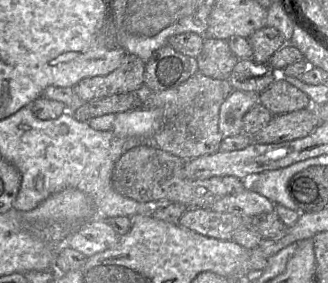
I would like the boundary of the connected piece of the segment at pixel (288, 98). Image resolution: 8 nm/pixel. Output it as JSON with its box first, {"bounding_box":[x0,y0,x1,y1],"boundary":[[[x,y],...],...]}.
{"bounding_box":[258,76,312,115],"boundary":[[[280,76],[258,96],[261,104],[273,115],[285,114],[312,106],[307,94]]]}

